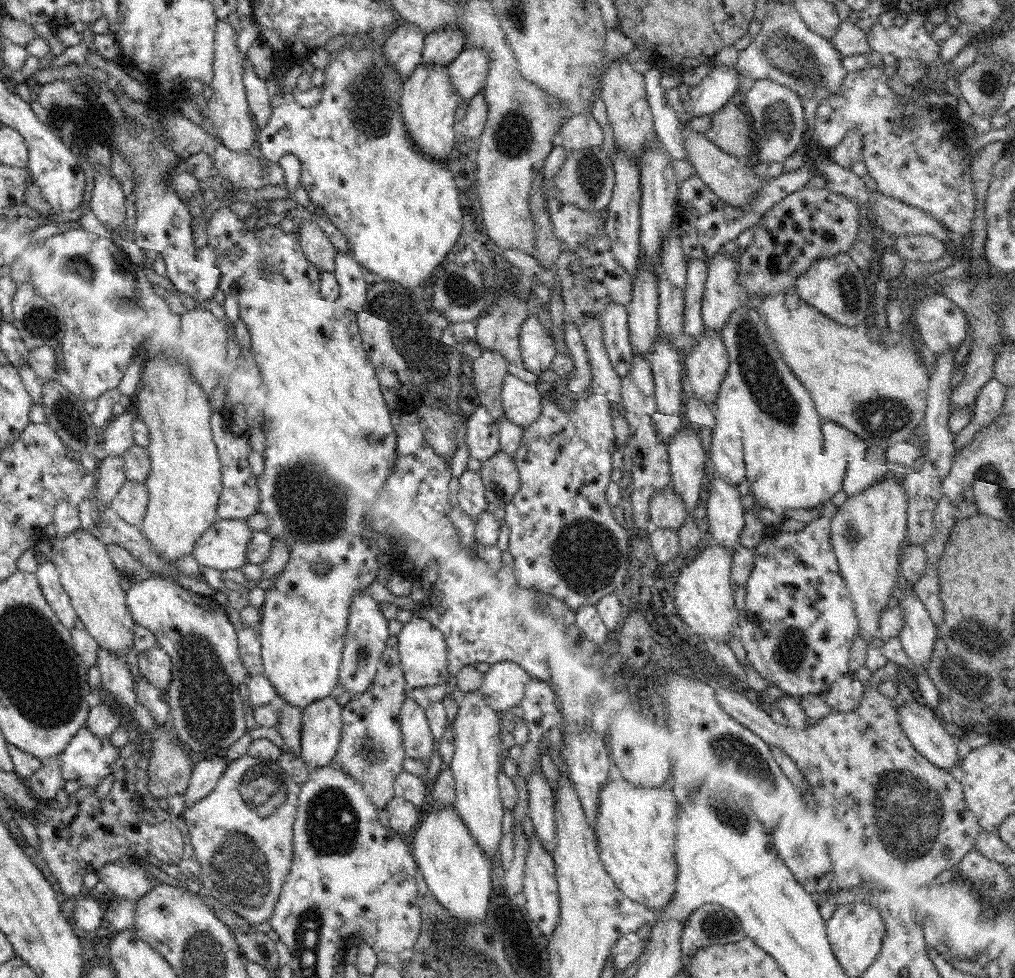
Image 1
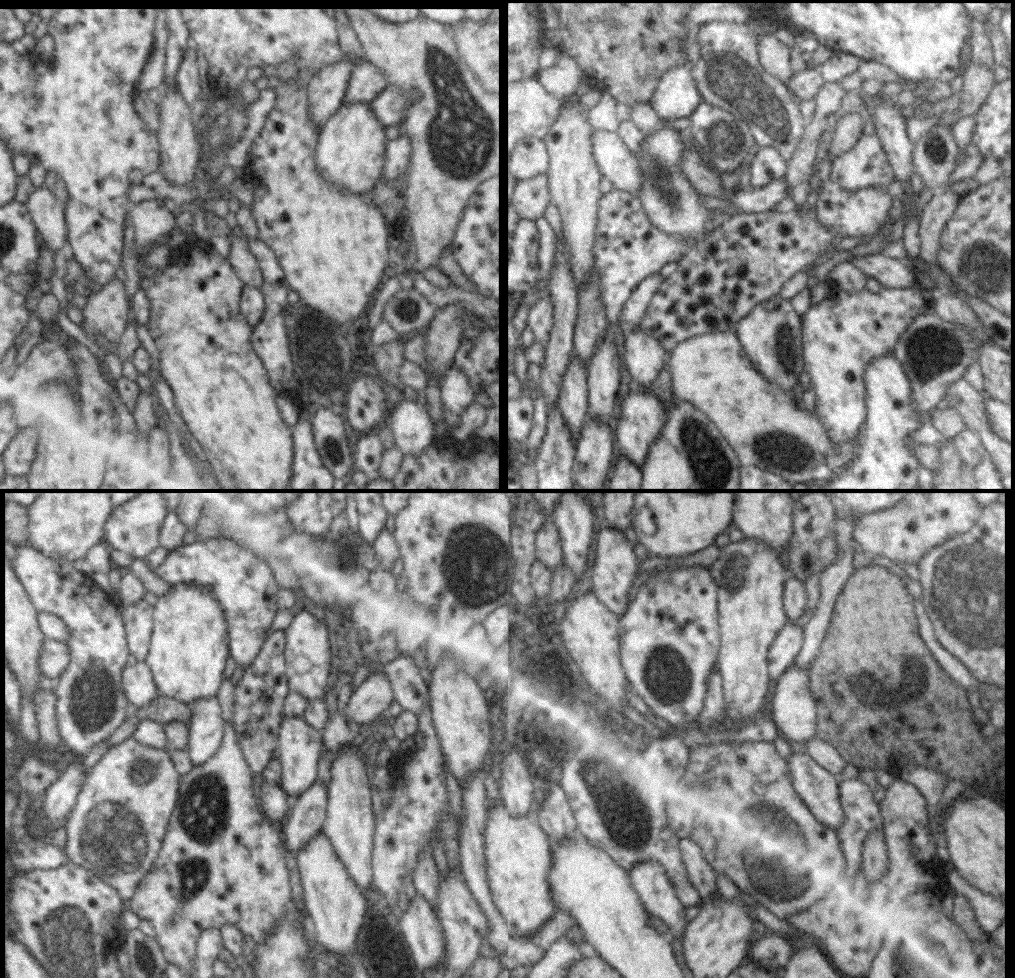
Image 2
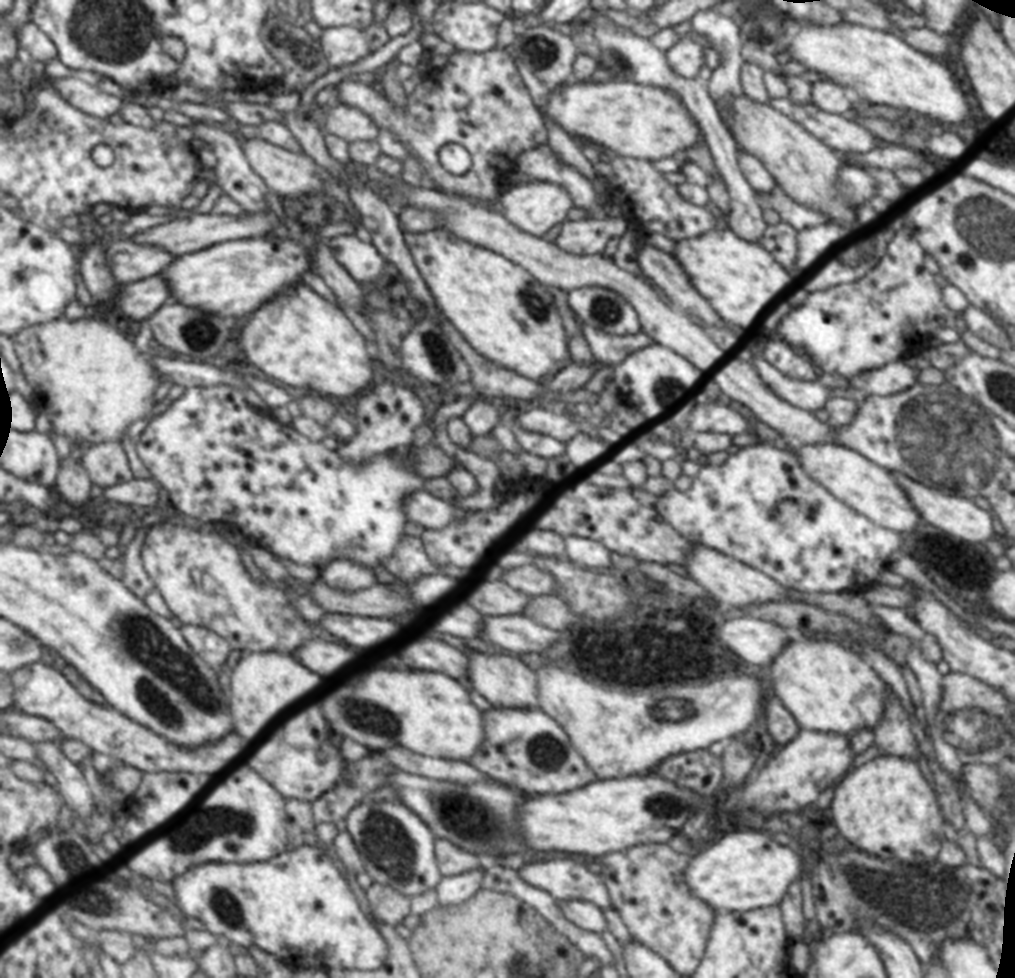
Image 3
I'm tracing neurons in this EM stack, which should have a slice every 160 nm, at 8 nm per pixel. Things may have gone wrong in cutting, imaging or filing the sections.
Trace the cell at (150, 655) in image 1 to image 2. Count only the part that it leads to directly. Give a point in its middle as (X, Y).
(54, 659)

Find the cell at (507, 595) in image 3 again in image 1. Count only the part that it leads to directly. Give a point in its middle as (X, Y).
(667, 511)

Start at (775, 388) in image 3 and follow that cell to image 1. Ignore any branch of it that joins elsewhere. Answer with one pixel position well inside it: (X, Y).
(417, 738)

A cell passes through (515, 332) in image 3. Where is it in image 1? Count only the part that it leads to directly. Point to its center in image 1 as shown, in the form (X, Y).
(305, 337)

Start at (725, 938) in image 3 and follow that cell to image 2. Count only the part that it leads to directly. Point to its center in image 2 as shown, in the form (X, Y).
(847, 926)

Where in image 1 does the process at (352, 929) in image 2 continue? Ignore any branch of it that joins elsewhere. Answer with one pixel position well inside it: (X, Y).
(459, 873)

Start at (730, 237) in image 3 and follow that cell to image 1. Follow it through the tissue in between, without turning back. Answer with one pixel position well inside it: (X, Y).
(313, 504)

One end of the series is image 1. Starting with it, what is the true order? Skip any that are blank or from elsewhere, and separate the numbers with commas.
1, 2, 3

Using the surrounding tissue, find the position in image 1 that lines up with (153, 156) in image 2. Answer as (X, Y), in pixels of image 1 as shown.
(214, 156)

